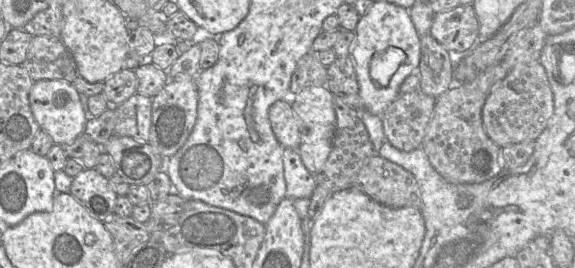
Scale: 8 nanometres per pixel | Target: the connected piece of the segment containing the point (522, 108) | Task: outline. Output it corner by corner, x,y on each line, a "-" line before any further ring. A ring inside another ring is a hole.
540,61
518,64
498,81
482,109
487,135
500,148
524,141
536,141
553,114
553,92

